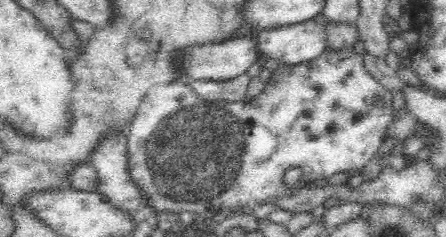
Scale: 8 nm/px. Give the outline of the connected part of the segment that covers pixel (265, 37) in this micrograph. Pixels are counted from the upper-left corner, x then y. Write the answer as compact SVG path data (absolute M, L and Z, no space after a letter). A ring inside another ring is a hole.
M313 19L275 28L275 30L265 30L257 33L257 44L259 50L267 56L269 60L278 61L279 64L296 65L308 60L313 60L321 56L328 49L326 26L316 24Z

